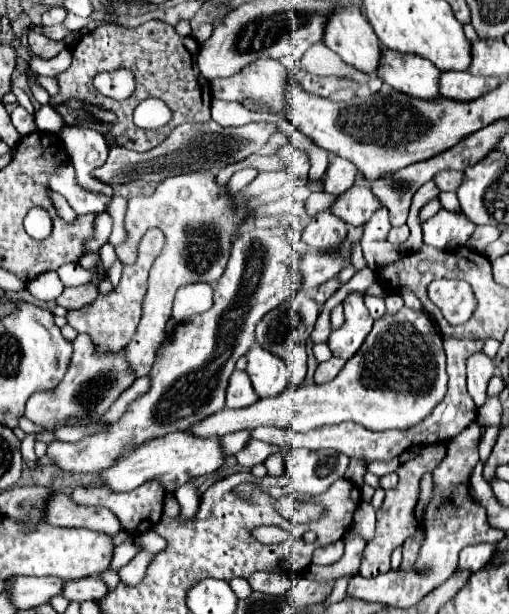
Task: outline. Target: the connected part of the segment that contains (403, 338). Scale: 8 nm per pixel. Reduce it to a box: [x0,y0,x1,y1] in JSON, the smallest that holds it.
[187,307,447,439]

